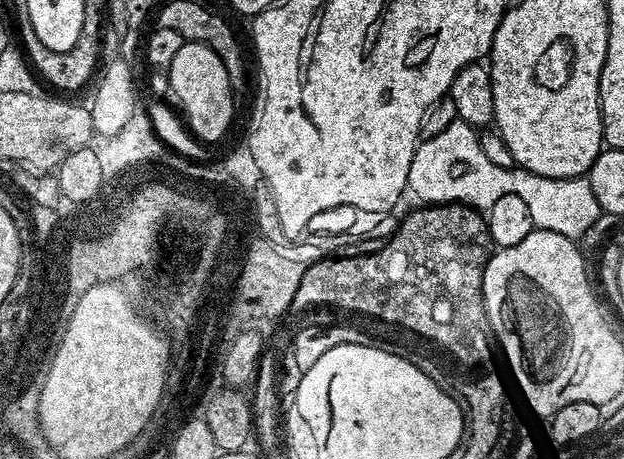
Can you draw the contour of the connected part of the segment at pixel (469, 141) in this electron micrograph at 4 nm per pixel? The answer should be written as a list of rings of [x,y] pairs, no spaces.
[[[459,121],[417,146],[410,161],[407,190],[413,191],[424,205],[463,203],[477,209],[492,207],[498,197],[517,195],[530,208],[533,228],[553,231],[573,241],[578,241],[601,215],[598,197],[594,197],[588,178],[547,179],[516,167],[502,169],[502,165],[494,165],[482,153],[477,128]]]

